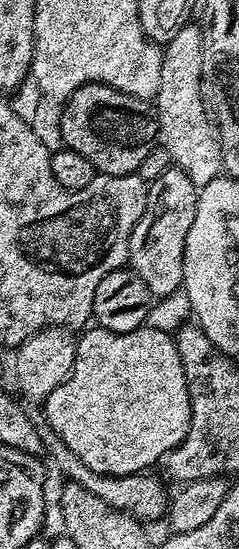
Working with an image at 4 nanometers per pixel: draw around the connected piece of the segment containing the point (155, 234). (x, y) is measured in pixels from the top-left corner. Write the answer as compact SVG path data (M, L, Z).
M177 166L168 167L161 177L150 180L145 213L141 213L133 229L127 246L127 258L130 270L145 281L152 296L162 297L182 288L185 237L189 237L189 225L193 225L198 200L195 183L189 181L186 173Z

